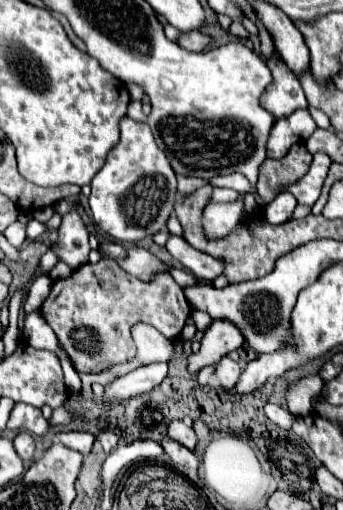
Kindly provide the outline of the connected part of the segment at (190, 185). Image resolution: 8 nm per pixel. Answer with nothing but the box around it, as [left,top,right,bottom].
[176,175,208,195]

